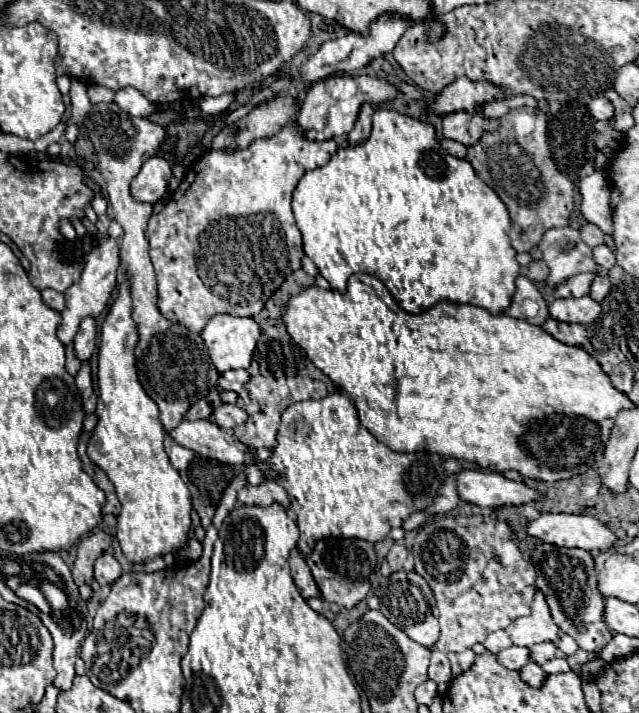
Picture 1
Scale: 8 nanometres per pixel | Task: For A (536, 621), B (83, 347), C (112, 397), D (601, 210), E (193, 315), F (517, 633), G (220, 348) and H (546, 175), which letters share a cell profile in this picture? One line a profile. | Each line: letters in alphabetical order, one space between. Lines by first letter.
A F
B
C
D
E
G
H

